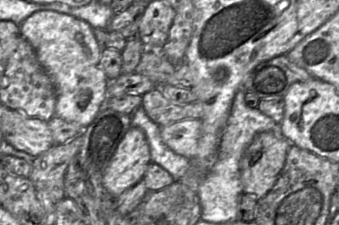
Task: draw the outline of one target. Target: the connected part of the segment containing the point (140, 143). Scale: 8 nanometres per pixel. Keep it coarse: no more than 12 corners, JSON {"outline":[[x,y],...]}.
{"outline":[[130,127],[103,175],[114,198],[143,180],[145,133]]}

